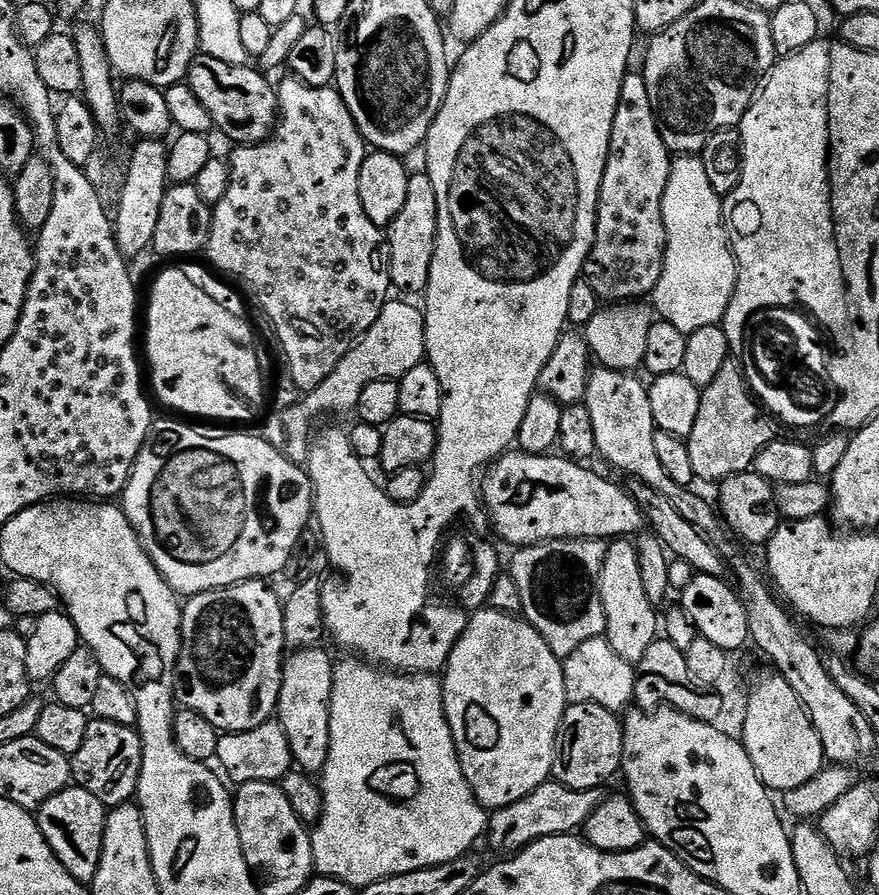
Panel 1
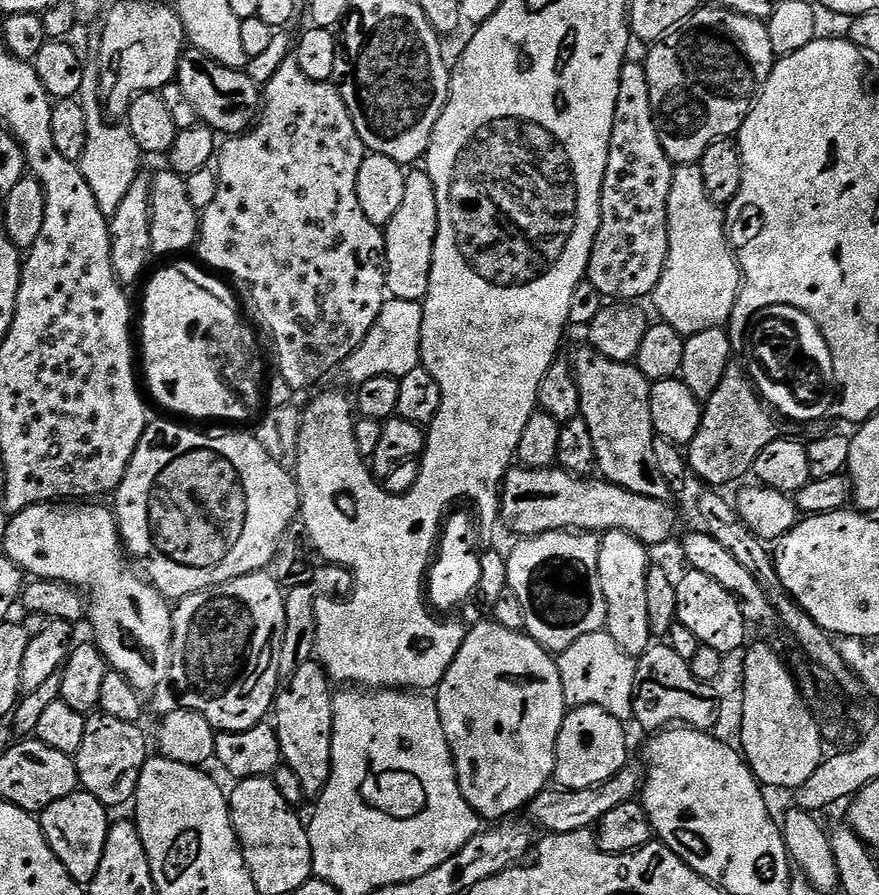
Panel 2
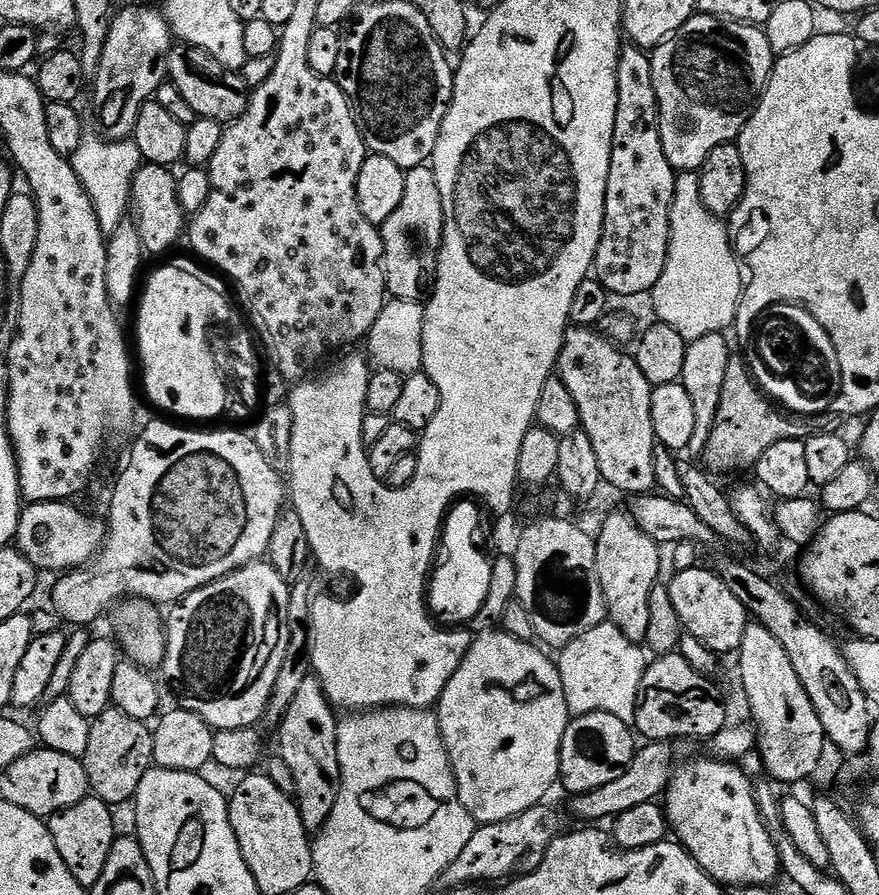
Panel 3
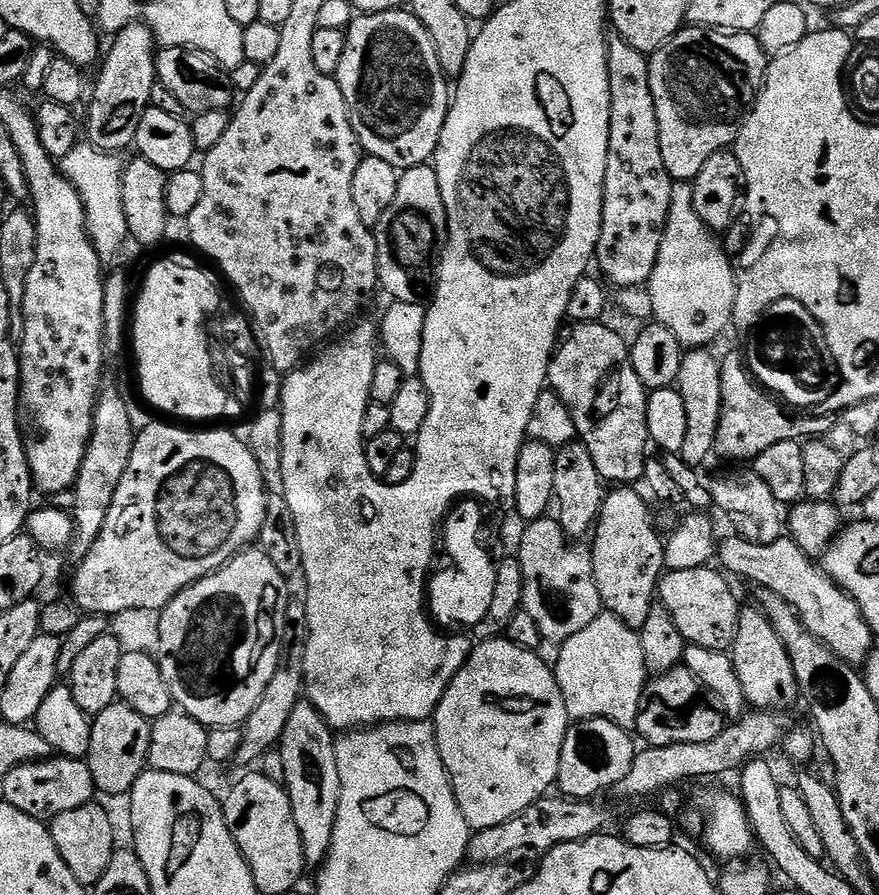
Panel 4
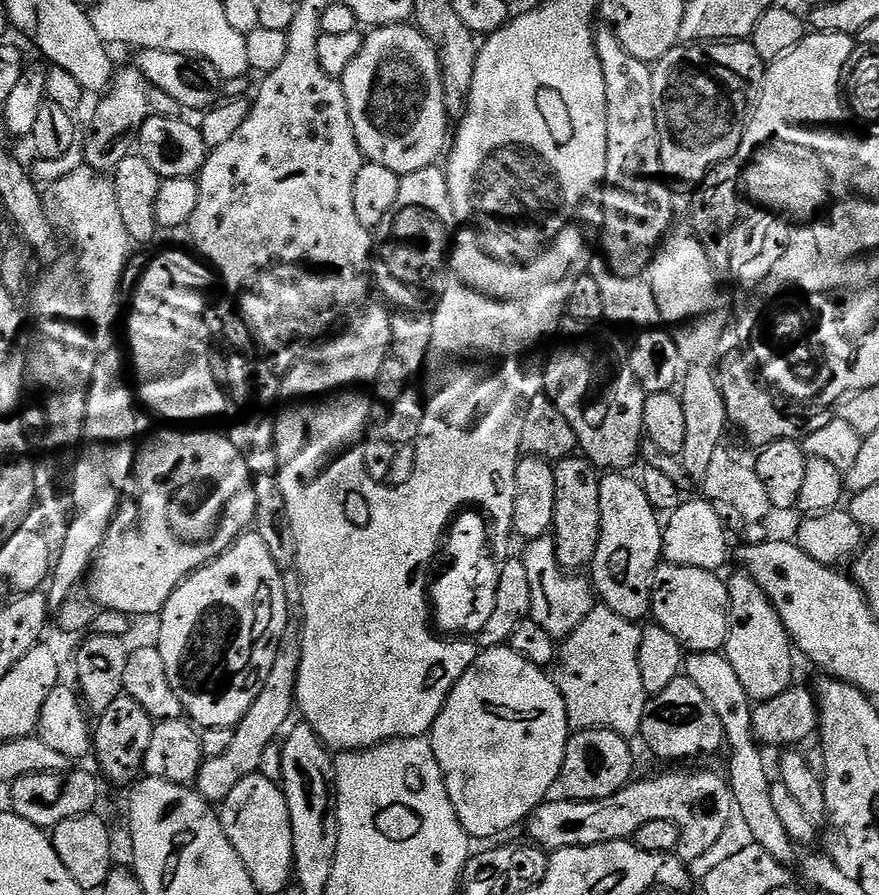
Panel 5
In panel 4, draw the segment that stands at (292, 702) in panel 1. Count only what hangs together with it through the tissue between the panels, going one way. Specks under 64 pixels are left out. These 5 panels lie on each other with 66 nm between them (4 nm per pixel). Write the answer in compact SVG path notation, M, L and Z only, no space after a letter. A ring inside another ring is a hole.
M302 702L294 706L294 714L290 714L290 722L286 722L286 730L278 745L278 751L282 754L282 767L286 769L283 787L294 810L298 834L302 834L304 863L308 866L323 864L334 838L340 801L336 741L334 729L324 721L324 715L313 704Z

